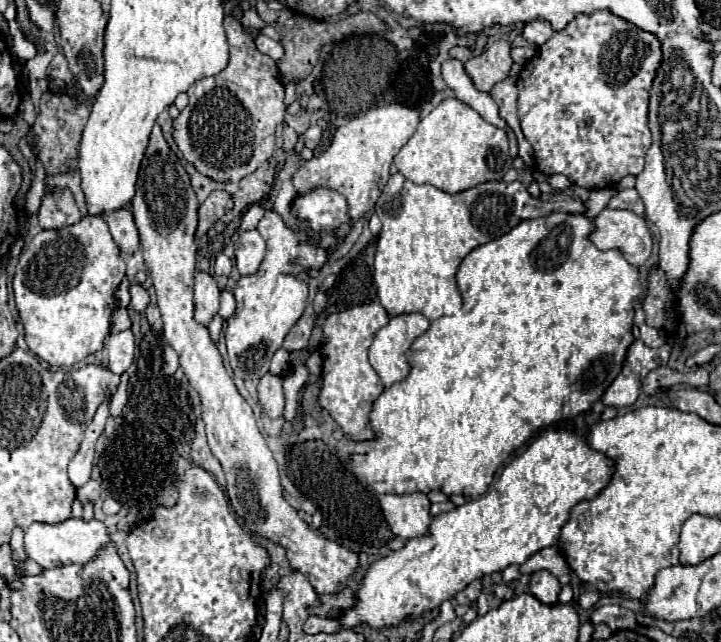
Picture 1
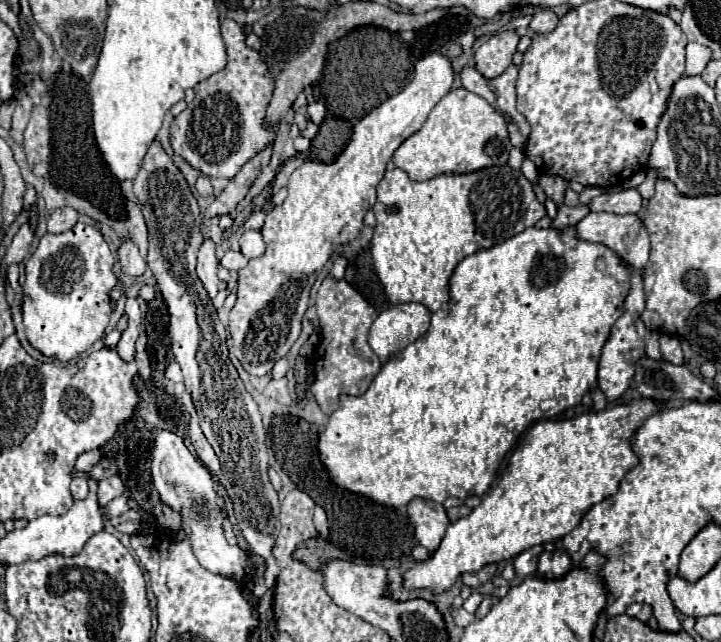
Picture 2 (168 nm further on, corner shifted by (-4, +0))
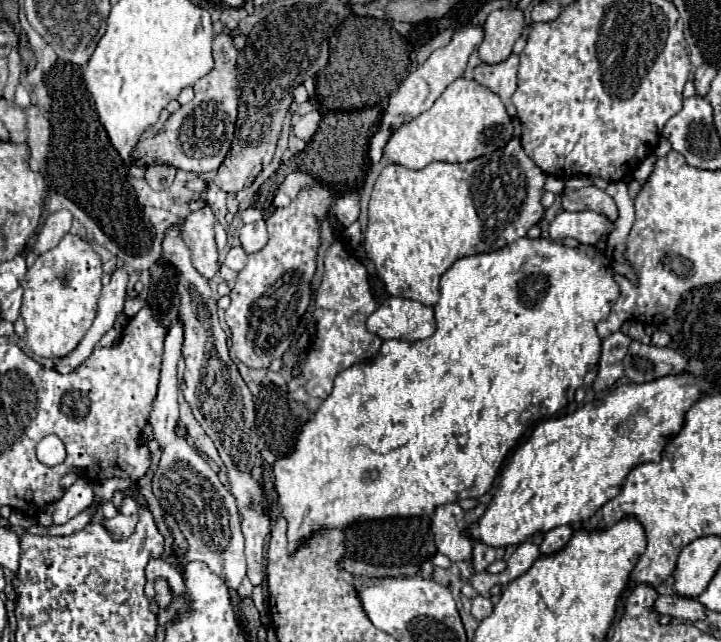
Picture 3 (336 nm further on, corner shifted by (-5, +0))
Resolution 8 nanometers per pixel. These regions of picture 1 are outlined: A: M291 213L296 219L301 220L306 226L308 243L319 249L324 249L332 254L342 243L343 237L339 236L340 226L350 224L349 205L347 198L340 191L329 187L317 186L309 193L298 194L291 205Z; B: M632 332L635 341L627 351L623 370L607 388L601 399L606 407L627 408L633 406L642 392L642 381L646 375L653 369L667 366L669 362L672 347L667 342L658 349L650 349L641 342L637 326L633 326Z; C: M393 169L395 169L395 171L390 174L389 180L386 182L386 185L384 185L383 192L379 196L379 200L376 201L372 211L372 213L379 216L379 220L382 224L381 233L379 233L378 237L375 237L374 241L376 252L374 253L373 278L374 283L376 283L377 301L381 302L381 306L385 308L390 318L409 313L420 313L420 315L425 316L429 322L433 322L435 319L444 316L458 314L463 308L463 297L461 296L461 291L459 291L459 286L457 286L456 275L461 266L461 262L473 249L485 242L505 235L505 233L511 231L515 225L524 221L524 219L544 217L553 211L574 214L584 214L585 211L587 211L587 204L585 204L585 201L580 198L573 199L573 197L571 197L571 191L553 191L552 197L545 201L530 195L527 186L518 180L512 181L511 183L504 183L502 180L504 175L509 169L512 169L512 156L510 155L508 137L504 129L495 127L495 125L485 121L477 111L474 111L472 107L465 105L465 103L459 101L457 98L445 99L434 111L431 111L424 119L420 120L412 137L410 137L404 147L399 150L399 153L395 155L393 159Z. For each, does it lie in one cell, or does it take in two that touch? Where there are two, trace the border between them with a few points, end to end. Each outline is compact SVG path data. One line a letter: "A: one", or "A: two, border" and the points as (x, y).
A: one
B: one
C: two, border (395, 171), (400, 172), (413, 182), (432, 184), (451, 194), (481, 182), (502, 180)

